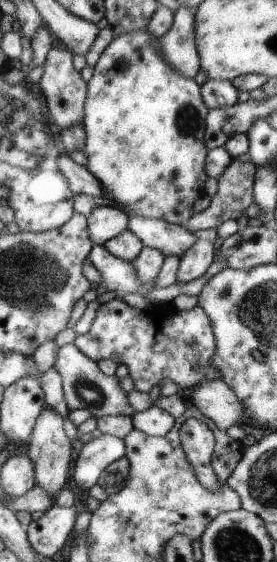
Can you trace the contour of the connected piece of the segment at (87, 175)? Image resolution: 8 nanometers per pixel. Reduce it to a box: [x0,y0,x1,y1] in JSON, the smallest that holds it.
[59,153,106,197]

